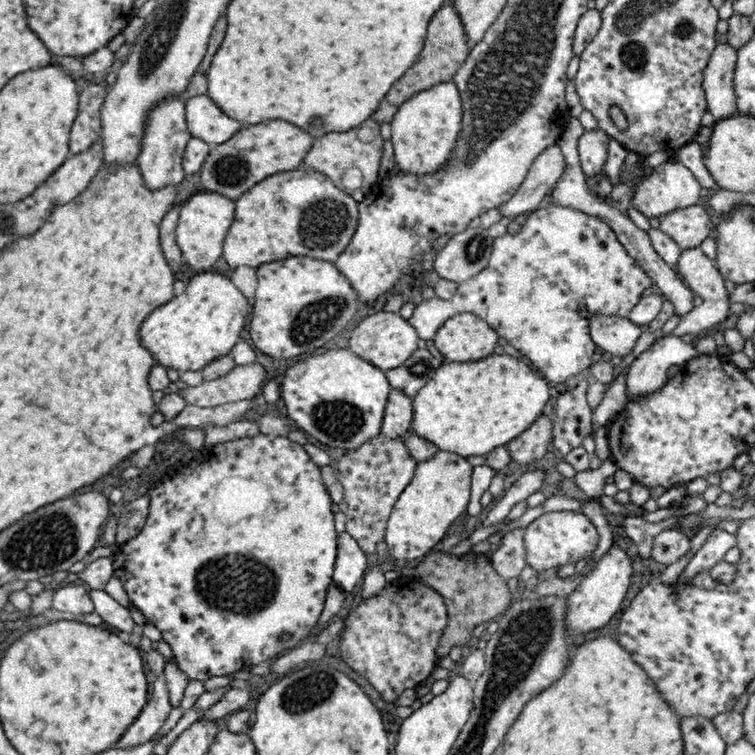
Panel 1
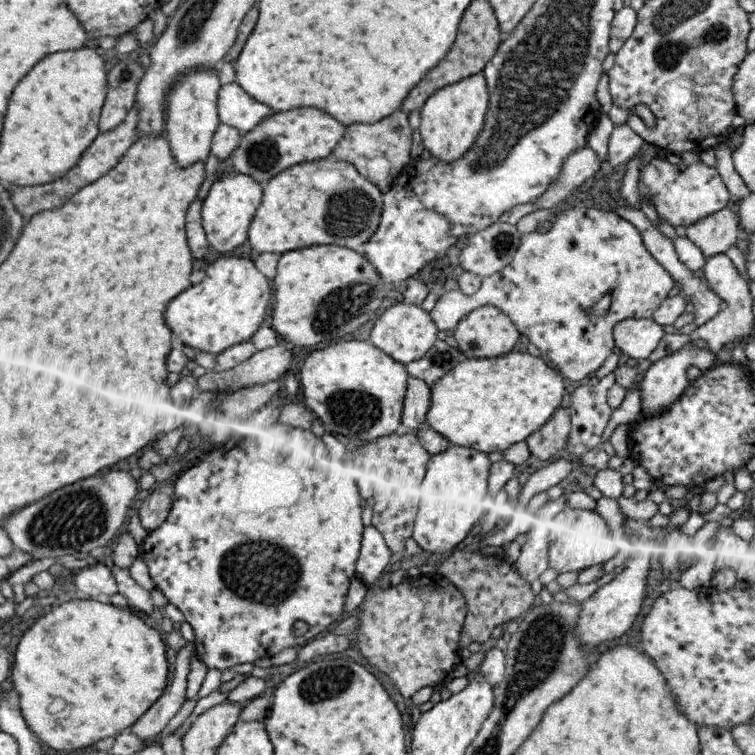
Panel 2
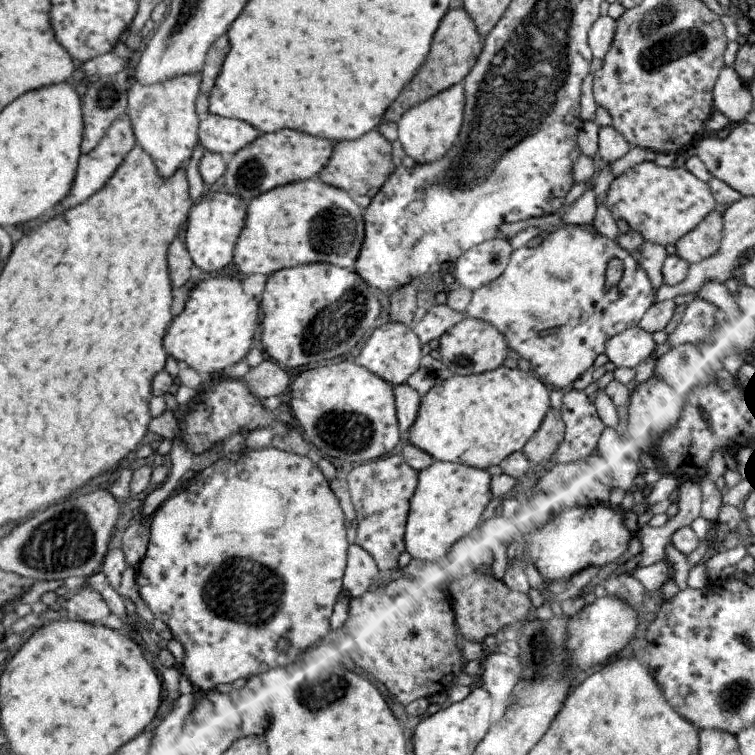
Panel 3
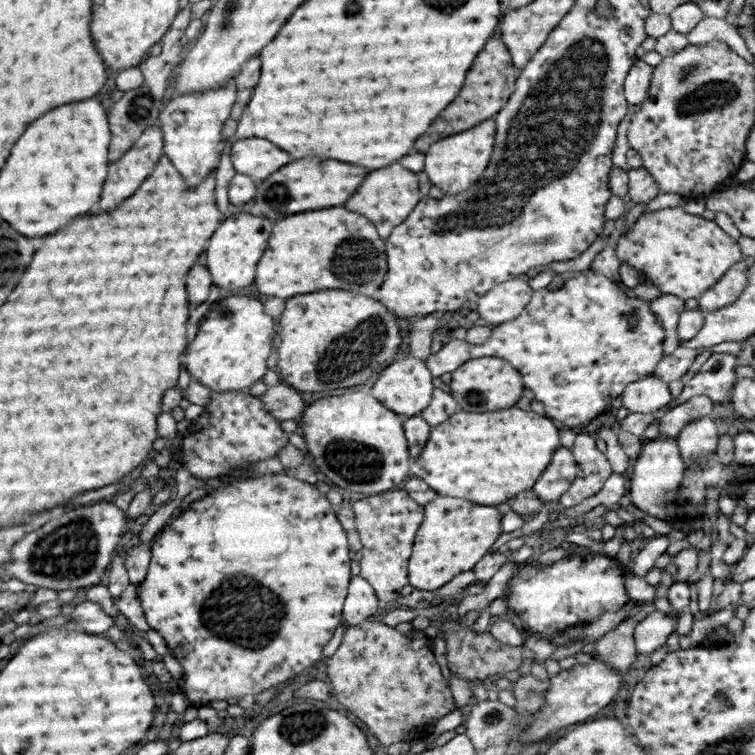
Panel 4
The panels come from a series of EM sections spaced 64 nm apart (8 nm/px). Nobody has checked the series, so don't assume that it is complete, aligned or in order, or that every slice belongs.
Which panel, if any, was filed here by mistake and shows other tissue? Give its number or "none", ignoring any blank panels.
none

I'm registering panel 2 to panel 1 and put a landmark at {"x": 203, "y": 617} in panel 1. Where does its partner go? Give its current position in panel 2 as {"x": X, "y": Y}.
{"x": 225, "y": 604}

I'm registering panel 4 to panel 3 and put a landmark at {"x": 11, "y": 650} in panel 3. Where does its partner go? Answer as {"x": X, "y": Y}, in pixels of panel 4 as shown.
{"x": 7, "y": 658}

